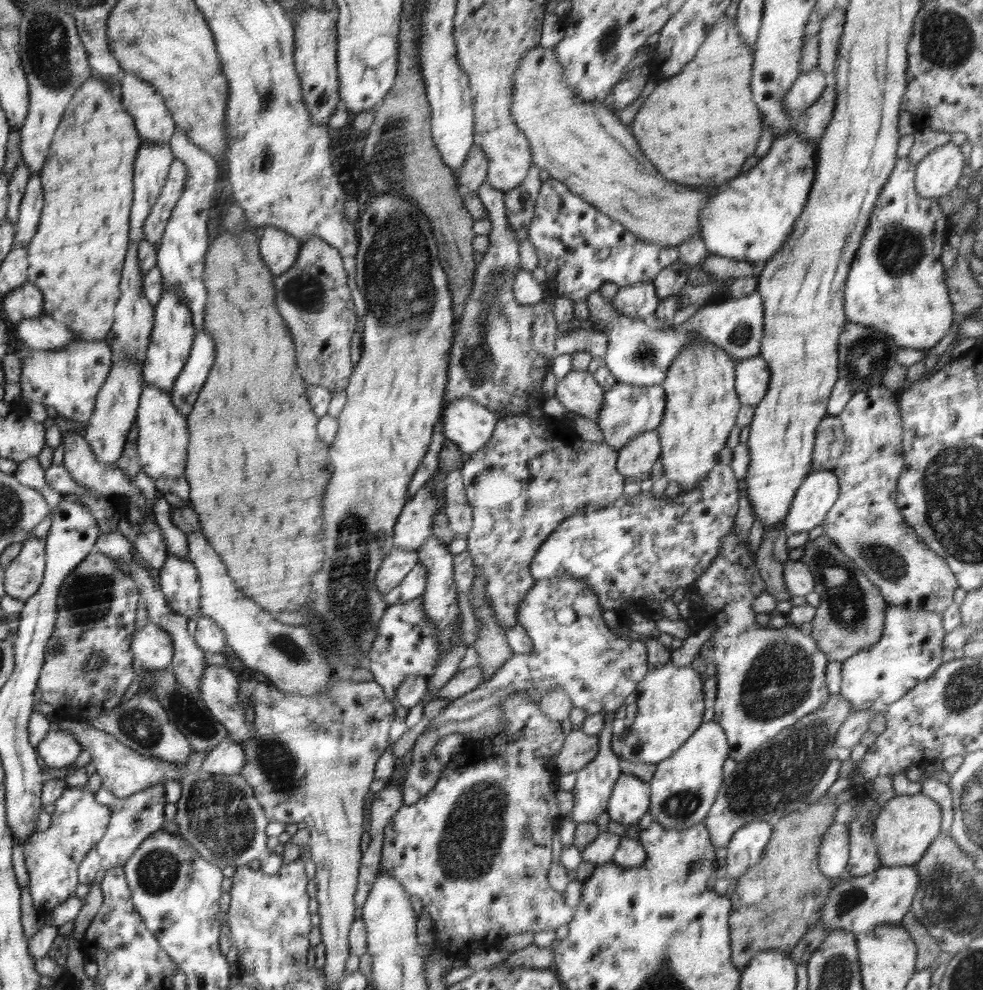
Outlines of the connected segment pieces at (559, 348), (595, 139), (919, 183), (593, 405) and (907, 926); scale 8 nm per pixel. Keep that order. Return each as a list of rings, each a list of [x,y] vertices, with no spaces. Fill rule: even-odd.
[[[576,328],[574,331],[565,331],[557,335],[554,353],[561,355],[564,353],[587,351],[592,358],[599,357],[604,359],[607,348],[608,335],[606,332]]]
[[[538,45],[520,57],[513,88],[509,110],[520,134],[528,139],[533,162],[538,168],[546,170],[552,178],[564,183],[570,192],[623,224],[642,242],[677,247],[688,237],[700,234],[700,209],[708,203],[710,194],[694,192],[682,184],[664,180],[654,170],[651,160],[644,156],[636,137],[626,129],[617,114],[608,110],[607,104],[585,104],[577,98],[574,89],[564,83],[564,69],[556,59],[554,48]]]
[[[948,142],[917,163],[915,188],[920,197],[939,198],[954,190],[966,165],[960,146]]]
[[[572,369],[556,381],[555,397],[568,411],[598,420],[598,411],[604,404],[605,390],[588,370]]]
[[[908,911],[901,920],[902,926],[917,947],[917,958],[915,961],[915,970],[920,972],[929,968],[932,962],[941,955],[939,945],[933,937],[918,923],[916,916]]]

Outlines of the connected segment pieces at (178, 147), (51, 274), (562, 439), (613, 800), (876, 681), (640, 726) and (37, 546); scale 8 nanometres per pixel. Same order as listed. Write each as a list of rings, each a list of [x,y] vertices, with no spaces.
[[[176,127],[170,144],[175,159],[184,163],[187,168],[186,187],[172,209],[172,215],[166,223],[164,234],[156,252],[156,265],[162,273],[163,289],[178,289],[178,295],[188,303],[192,313],[192,324],[196,332],[202,329],[202,318],[204,318],[204,306],[206,306],[206,286],[204,286],[204,258],[210,247],[210,236],[208,236],[208,220],[210,220],[210,208],[214,203],[214,190],[218,180],[218,168],[220,164],[215,158],[197,144],[191,142],[184,130]]]
[[[98,78],[88,79],[75,92],[72,108],[68,108],[68,116],[64,116],[64,124],[60,124],[60,132],[56,132],[56,140],[52,140],[52,160],[48,160],[44,172],[40,172],[46,204],[38,230],[27,246],[32,254],[28,283],[44,288],[44,296],[48,296],[44,314],[63,321],[76,334],[76,341],[103,340],[114,324],[116,302],[121,293],[120,272],[130,244],[135,160],[143,144],[132,115],[126,114],[122,106]]]
[[[528,414],[502,416],[496,421],[494,433],[492,433],[492,437],[488,439],[487,445],[477,450],[477,452],[474,452],[470,456],[470,460],[466,461],[461,468],[466,499],[468,499],[468,503],[470,503],[470,507],[473,511],[473,526],[470,532],[468,532],[468,548],[466,548],[466,550],[472,555],[472,560],[474,561],[477,572],[487,580],[486,595],[488,599],[492,601],[494,617],[496,617],[496,621],[498,621],[498,624],[502,627],[504,632],[506,632],[508,627],[520,623],[518,622],[518,618],[516,618],[516,609],[520,607],[522,599],[524,599],[524,596],[527,596],[528,590],[534,585],[535,580],[532,579],[532,575],[530,574],[530,565],[532,564],[532,558],[534,558],[536,551],[538,551],[540,545],[544,543],[546,537],[562,524],[564,520],[577,514],[577,512],[584,506],[587,506],[587,504],[592,504],[599,509],[608,508],[611,504],[615,503],[615,500],[618,499],[619,496],[623,496],[623,487],[626,479],[622,477],[617,470],[618,450],[608,446],[608,444],[602,441],[590,442],[580,438],[578,435],[570,439],[564,436],[562,429],[563,424],[547,418],[535,419]]]
[[[621,773],[607,801],[610,820],[634,825],[649,812],[650,797],[649,782],[644,782],[634,775]]]
[[[886,604],[884,631],[878,642],[841,662],[839,694],[856,711],[874,709],[884,712],[919,682],[936,672],[936,668],[948,656],[942,648],[945,633],[940,612]]]
[[[670,662],[650,672],[636,690],[615,710],[610,730],[611,749],[620,760],[658,764],[672,756],[703,724],[703,677],[691,665],[679,667]]]
[[[32,535],[22,544],[18,558],[4,569],[4,591],[6,595],[26,602],[43,584],[47,544],[46,539]]]

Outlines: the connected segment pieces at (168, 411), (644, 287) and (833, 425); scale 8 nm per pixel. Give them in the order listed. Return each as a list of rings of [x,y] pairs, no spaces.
[[[145,384],[142,398],[139,399],[138,418],[135,420],[135,426],[139,428],[137,452],[141,471],[154,481],[182,477],[187,464],[187,417],[176,409],[170,396],[169,390]]]
[[[646,281],[619,287],[611,304],[620,314],[649,320],[655,314],[659,300],[653,283]]]
[[[826,415],[816,429],[813,447],[811,472],[818,470],[833,471],[838,465],[845,446],[846,437],[842,421],[838,415]]]

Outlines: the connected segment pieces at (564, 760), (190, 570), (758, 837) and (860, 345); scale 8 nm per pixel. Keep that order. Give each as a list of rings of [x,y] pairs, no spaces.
[[[568,729],[565,741],[558,755],[555,766],[558,777],[570,772],[578,772],[590,762],[599,751],[598,735],[584,734],[582,730]]]
[[[169,554],[159,570],[161,592],[166,596],[168,607],[188,618],[195,616],[200,611],[201,585],[194,563]]]
[[[757,820],[738,829],[728,843],[724,866],[730,879],[742,876],[750,866],[758,864],[764,856],[766,845],[772,838],[773,824]]]
[[[847,322],[840,333],[837,346],[839,354],[839,378],[844,378],[852,390],[870,388],[872,384],[880,385],[884,372],[888,370],[888,362],[894,362],[894,354],[898,352],[898,345],[892,336],[878,328]]]

